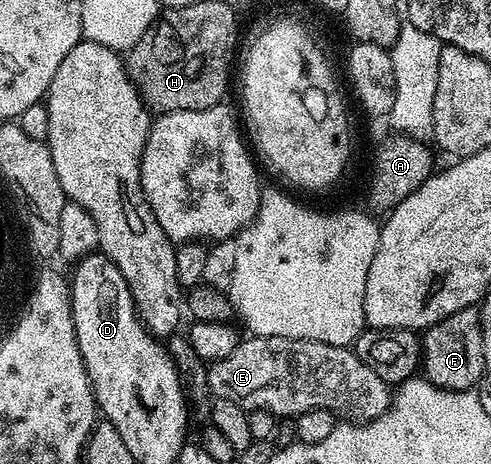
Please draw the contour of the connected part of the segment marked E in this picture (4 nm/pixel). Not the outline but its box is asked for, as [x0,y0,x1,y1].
[208,336,393,423]

